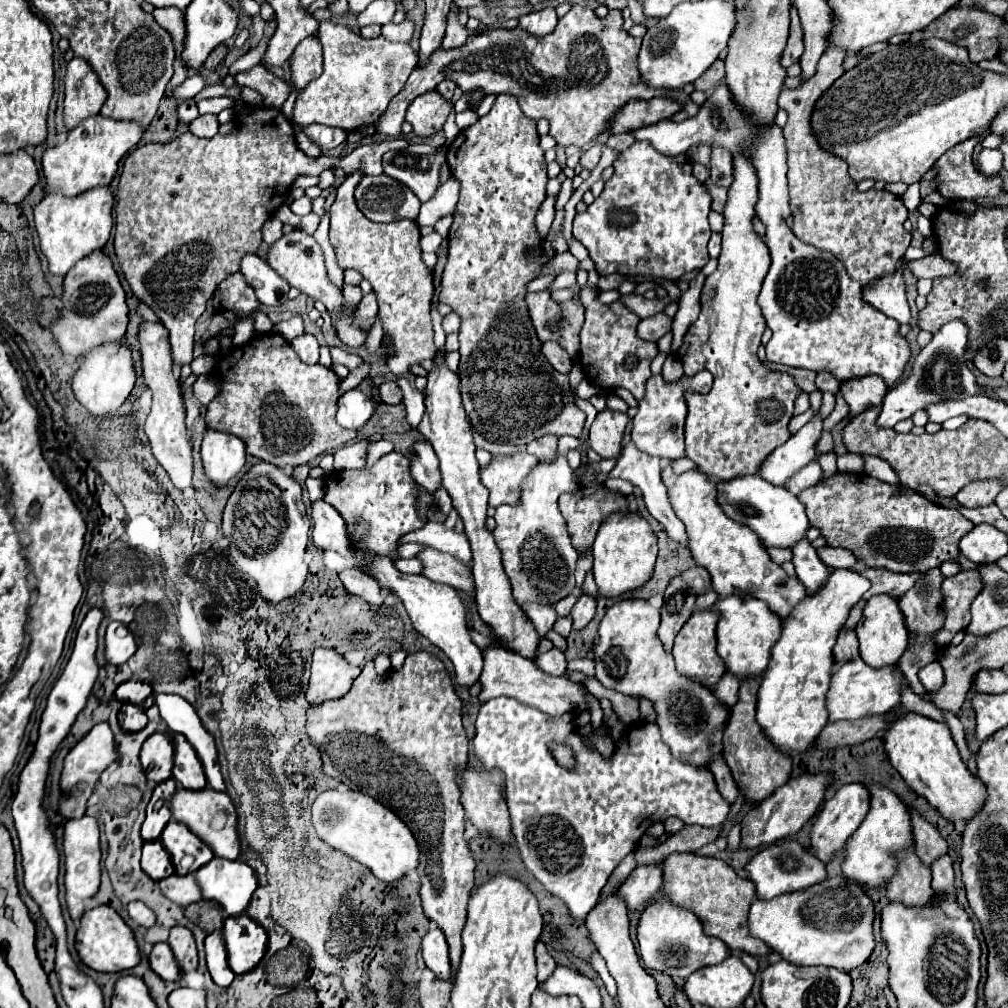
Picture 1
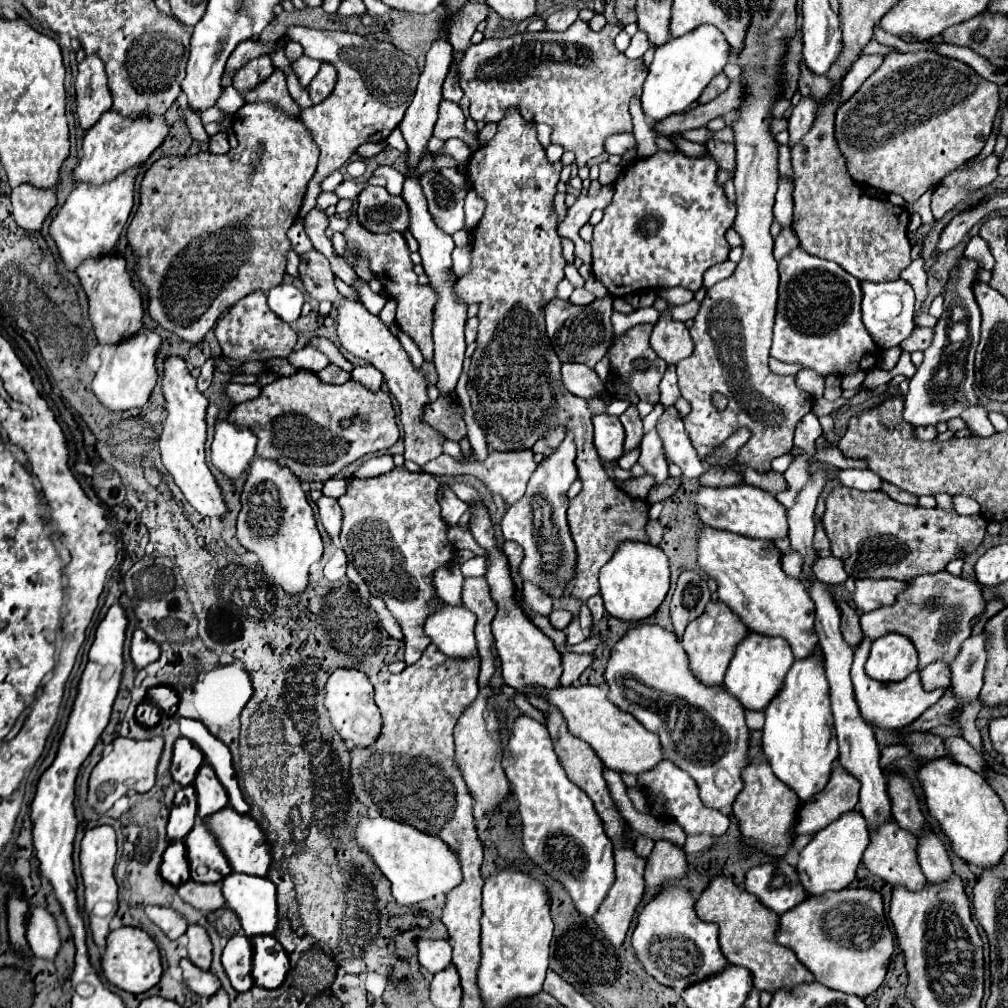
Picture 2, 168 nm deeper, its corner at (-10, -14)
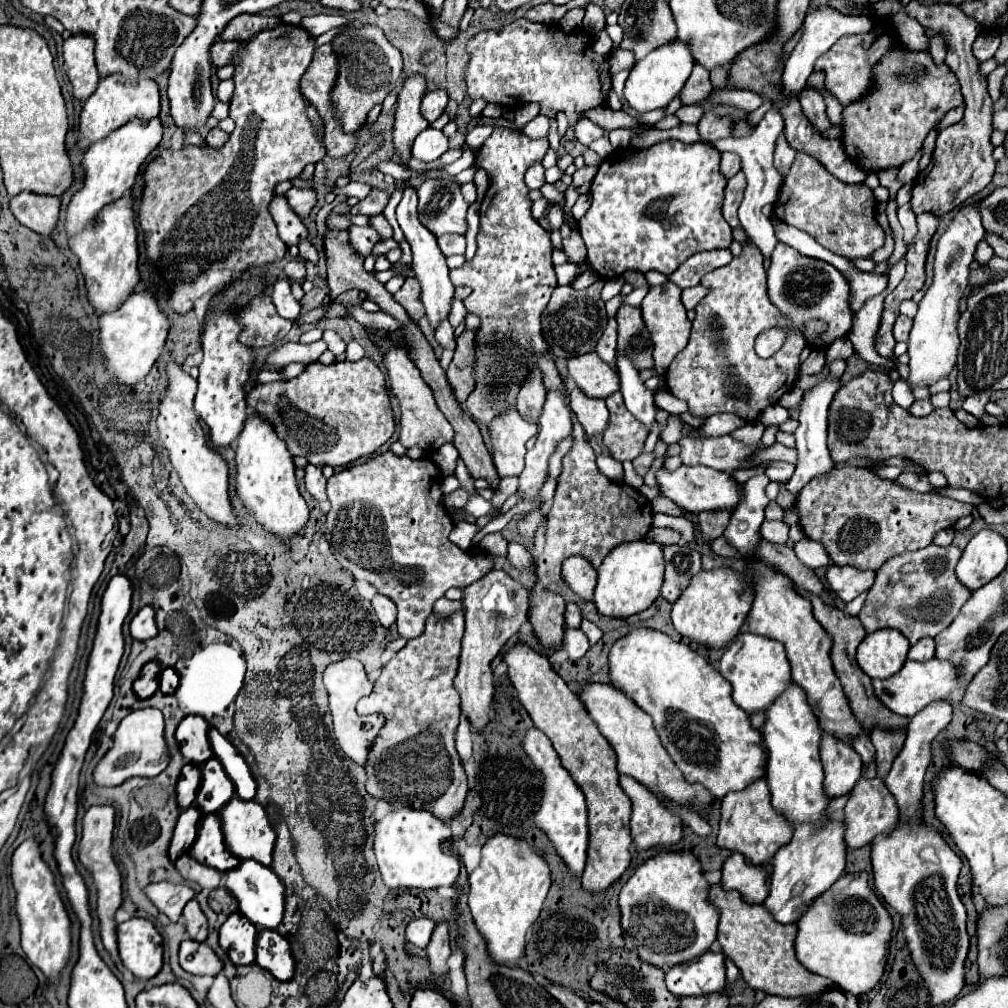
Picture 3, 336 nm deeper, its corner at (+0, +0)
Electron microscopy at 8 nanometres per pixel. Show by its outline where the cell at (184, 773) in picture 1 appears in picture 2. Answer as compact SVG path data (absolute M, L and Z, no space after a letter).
M205 764L197 778L195 778L195 788L197 788L197 804L199 804L199 818L205 820L211 814L223 810L229 804L229 796L227 790L223 788L223 784L219 784L219 778L215 776L213 768L209 764Z

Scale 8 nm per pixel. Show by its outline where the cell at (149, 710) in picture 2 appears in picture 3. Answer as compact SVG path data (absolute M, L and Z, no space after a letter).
M153 660L153 662L147 662L139 674L139 678L133 682L133 692L143 700L143 698L149 698L157 688L159 688L159 682L157 682L157 674L161 672L159 664Z

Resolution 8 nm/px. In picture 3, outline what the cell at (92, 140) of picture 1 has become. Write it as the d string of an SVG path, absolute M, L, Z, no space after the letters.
M113 74L111 78L99 80L97 90L83 104L81 118L79 118L79 140L89 140L91 144L95 144L135 118L141 120L143 124L149 124L149 120L153 120L157 116L159 116L159 88L155 82L145 80L145 82L139 82L137 86L133 86L133 84L125 82L125 78L121 78L121 74Z

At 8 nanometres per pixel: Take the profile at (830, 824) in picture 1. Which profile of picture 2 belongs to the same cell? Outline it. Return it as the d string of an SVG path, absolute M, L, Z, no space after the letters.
M851 810L843 814L839 820L817 832L811 842L799 852L799 862L795 870L799 872L799 880L803 882L803 890L807 890L809 896L823 894L823 892L837 892L847 888L857 872L857 866L861 862L861 856L869 844L869 832L865 818Z

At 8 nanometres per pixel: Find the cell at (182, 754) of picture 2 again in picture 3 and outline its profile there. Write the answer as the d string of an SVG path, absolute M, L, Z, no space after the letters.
M185 716L177 726L175 740L187 762L201 764L213 756L207 730L209 730L209 724L201 716Z

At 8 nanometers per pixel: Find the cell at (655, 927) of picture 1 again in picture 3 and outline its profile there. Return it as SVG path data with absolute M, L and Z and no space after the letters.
M661 852L641 864L635 874L627 880L619 894L619 908L621 908L621 928L625 946L639 954L643 962L649 962L657 968L673 968L677 964L689 962L699 958L701 954L709 952L711 944L717 936L717 920L719 910L707 902L709 882L701 874L701 866L691 852Z

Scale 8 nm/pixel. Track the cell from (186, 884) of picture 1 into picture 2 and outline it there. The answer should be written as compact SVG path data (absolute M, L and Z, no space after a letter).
M187 880L187 884L179 884L179 896L197 910L213 912L225 904L223 892L217 884L199 884L195 880Z

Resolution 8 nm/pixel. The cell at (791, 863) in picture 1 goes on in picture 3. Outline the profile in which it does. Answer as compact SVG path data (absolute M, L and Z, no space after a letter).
M731 854L723 864L723 888L739 890L749 904L763 904L769 896L771 864L753 866L743 854Z

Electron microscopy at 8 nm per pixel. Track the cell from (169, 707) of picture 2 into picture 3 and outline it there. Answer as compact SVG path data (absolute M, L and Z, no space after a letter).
M165 668L161 670L159 674L159 690L163 694L173 694L177 690L177 684L179 684L179 676L173 668Z

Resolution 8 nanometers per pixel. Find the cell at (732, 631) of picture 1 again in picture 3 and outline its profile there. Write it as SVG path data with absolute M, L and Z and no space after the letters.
M751 632L739 634L735 642L725 650L725 654L721 656L719 672L733 686L733 702L739 708L747 710L747 714L765 712L791 678L791 666L785 656L783 644L779 640L751 634Z

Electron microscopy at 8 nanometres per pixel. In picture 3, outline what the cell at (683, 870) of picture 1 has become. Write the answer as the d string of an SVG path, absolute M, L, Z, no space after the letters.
M713 884L709 888L709 902L719 910L719 934L717 940L723 948L723 954L733 960L733 964L741 970L743 980L753 990L763 990L765 994L775 994L783 998L795 996L811 996L835 986L831 980L809 972L795 958L793 940L797 934L795 924L779 924L773 922L773 914L759 904L747 904L737 890L723 890L721 884Z

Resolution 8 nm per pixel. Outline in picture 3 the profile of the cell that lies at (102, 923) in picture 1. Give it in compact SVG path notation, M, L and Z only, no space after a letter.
M131 918L117 926L121 964L139 980L153 978L163 964L161 936L145 918Z

